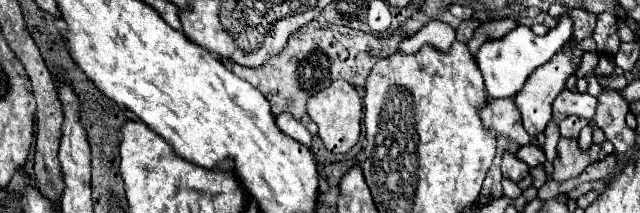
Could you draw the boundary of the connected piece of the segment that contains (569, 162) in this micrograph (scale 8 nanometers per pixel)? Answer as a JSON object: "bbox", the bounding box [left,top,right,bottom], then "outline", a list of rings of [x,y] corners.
{"bbox":[553,138,614,182],"outline":[[[561,138],[557,146],[557,158],[555,158],[555,170],[553,170],[553,180],[565,182],[569,178],[577,178],[589,164],[597,162],[599,158],[605,158],[607,154],[614,152],[614,146],[606,140],[597,146],[593,144],[589,152],[581,152],[577,146],[577,140],[567,140]]]}

